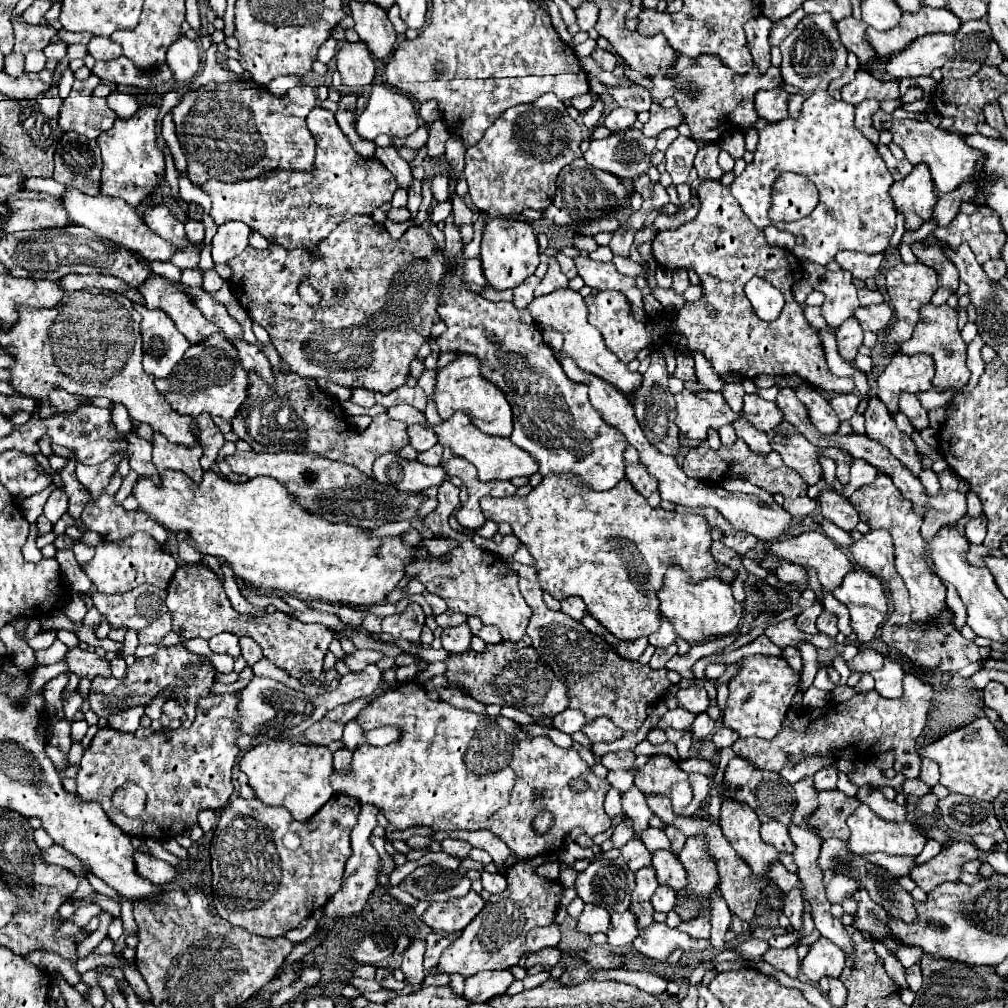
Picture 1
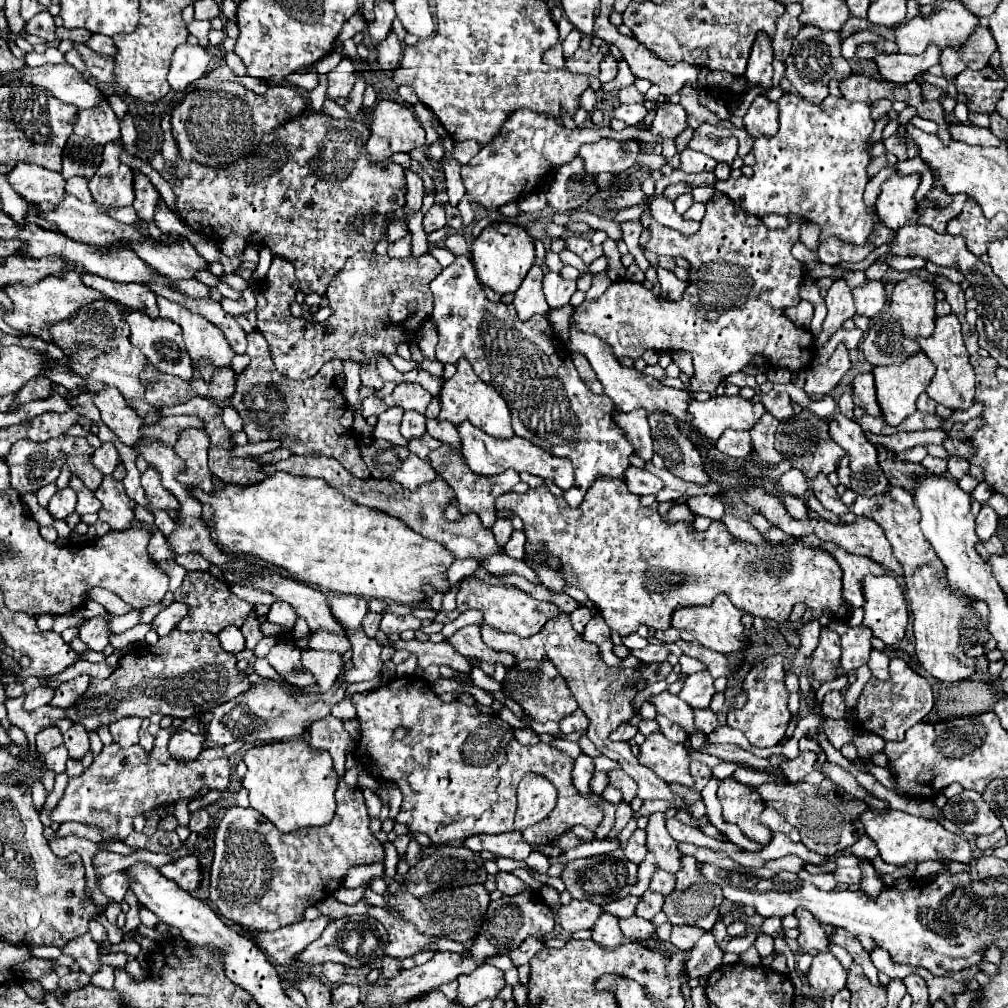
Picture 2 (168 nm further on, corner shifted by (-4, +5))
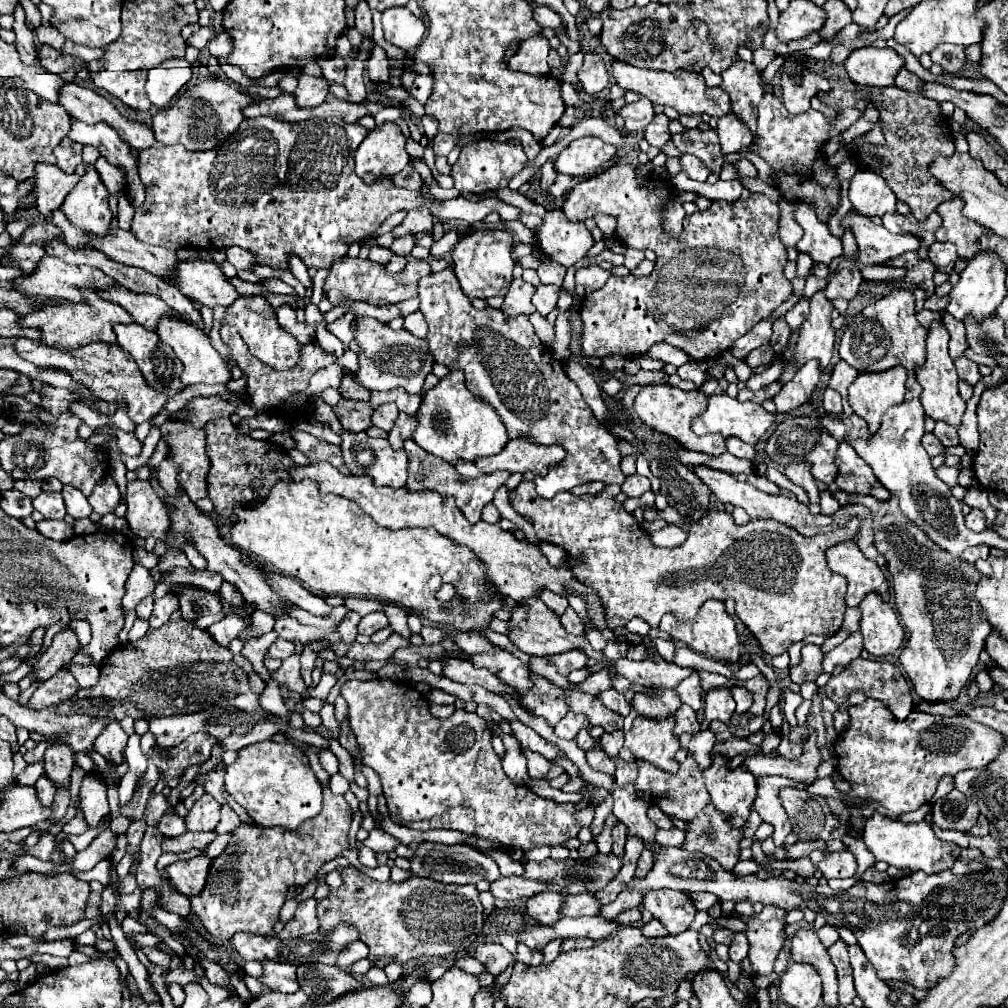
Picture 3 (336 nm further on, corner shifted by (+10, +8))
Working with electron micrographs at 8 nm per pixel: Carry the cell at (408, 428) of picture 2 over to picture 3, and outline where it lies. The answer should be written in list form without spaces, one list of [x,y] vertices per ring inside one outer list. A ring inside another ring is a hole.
[[[389,403],[389,405],[383,405],[381,409],[377,409],[377,411],[373,413],[371,421],[373,421],[373,425],[377,425],[377,427],[379,427],[379,429],[383,429],[383,431],[391,431],[391,429],[393,429],[393,425],[395,425],[397,415],[399,415],[397,405]]]

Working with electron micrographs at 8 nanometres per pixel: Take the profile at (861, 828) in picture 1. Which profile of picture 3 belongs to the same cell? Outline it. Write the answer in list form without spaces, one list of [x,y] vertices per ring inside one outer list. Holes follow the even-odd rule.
[[[873,813],[873,817],[867,819],[865,831],[863,831],[863,841],[865,841],[867,849],[875,855],[877,861],[885,861],[887,865],[895,865],[895,867],[909,867],[913,871],[923,869],[925,873],[951,869],[957,875],[965,875],[973,869],[981,869],[981,863],[985,861],[985,857],[979,849],[963,849],[955,843],[937,839],[925,821],[901,823],[901,821],[889,819],[881,813]]]

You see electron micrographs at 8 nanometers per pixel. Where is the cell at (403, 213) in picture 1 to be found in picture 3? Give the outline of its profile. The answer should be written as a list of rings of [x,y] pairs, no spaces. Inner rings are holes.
[[[375,245],[375,247],[371,247],[371,251],[369,251],[369,259],[371,259],[371,261],[389,263],[391,257],[393,257],[393,251],[391,251],[389,247],[379,247],[379,245]]]

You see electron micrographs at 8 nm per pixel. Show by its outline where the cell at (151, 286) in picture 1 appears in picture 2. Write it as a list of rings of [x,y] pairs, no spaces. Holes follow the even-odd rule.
[[[157,296],[157,304],[159,304],[159,310],[161,310],[161,318],[167,318],[167,320],[171,320],[171,322],[175,322],[175,324],[181,326],[185,348],[191,354],[193,364],[199,366],[199,372],[201,372],[201,378],[203,380],[211,380],[215,368],[227,368],[227,366],[231,366],[231,360],[235,356],[235,350],[227,344],[227,340],[225,340],[223,332],[219,332],[219,328],[215,328],[203,316],[193,314],[193,312],[187,312],[187,308],[181,308],[179,304],[169,302],[163,296]]]

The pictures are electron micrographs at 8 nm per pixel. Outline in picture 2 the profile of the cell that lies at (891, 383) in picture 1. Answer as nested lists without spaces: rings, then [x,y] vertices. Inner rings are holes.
[[[919,352],[915,356],[909,356],[905,362],[901,364],[893,364],[893,366],[877,366],[873,368],[873,376],[875,376],[875,396],[877,396],[877,404],[883,412],[883,418],[889,426],[899,426],[909,414],[913,414],[915,402],[919,398],[921,392],[925,392],[927,384],[931,382],[935,372],[935,366],[931,364],[931,360]]]

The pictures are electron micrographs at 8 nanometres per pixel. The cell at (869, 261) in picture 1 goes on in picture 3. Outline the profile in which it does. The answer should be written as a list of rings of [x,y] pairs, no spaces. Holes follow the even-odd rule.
[[[797,205],[795,219],[805,231],[803,239],[797,243],[797,251],[809,253],[813,261],[827,263],[827,265],[831,263],[833,257],[839,257],[843,253],[841,239],[831,235],[827,225],[821,225],[821,221],[813,217],[811,209],[805,209],[805,205]]]

